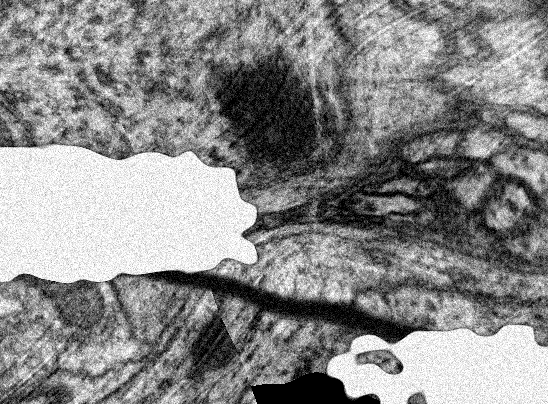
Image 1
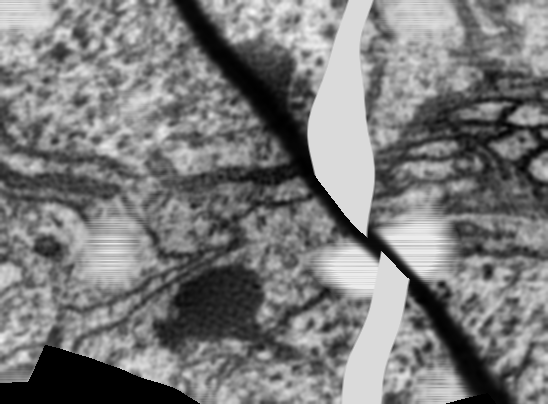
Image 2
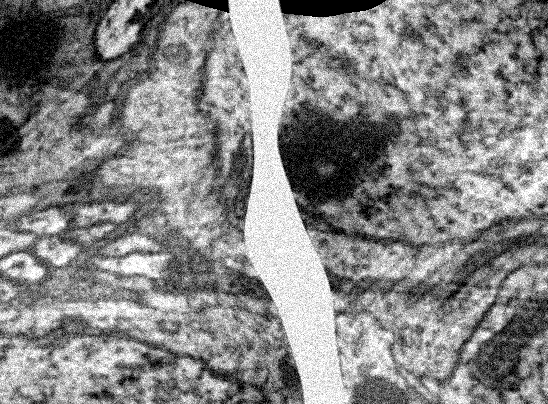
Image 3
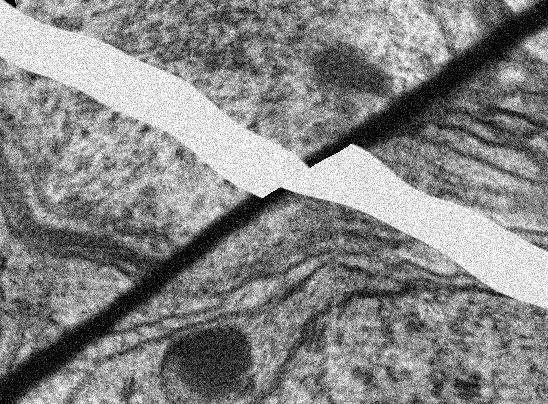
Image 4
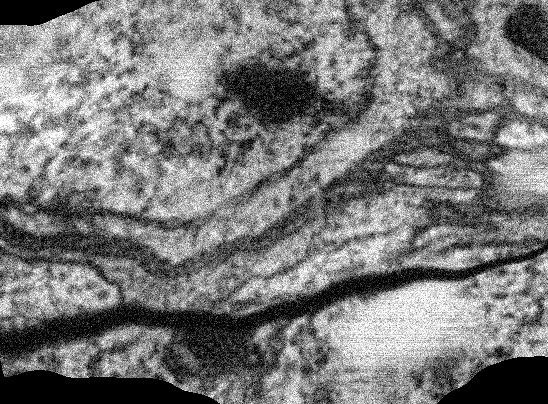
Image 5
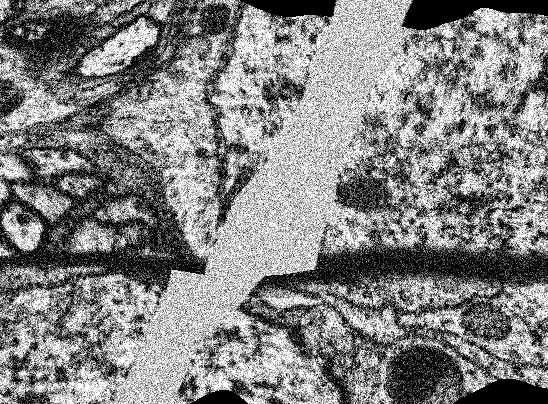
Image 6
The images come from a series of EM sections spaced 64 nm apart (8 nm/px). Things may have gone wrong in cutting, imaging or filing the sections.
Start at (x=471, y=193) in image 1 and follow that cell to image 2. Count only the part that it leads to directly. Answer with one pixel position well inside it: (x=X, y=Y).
(x=518, y=145)

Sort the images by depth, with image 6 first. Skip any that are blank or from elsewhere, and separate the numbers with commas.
6, 4, 5, 2, 3, 1

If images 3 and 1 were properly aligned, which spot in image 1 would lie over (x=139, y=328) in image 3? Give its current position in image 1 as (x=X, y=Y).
(x=408, y=270)

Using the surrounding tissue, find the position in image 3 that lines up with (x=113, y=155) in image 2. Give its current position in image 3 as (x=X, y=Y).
(x=483, y=225)

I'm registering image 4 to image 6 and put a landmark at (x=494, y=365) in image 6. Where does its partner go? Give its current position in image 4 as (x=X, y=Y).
(x=126, y=341)

